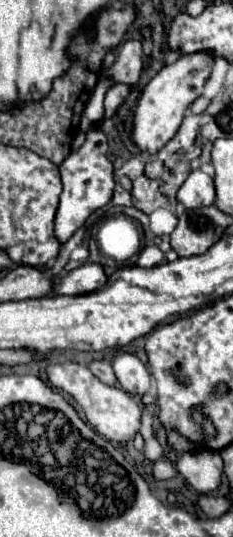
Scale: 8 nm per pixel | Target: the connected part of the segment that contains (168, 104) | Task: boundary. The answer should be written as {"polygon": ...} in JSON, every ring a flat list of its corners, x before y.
{"polygon":[[197,52,197,54,183,54,175,64,165,66,151,82,143,88,135,116,133,116,133,130,131,130,131,142,147,154,159,152,179,130,185,110,191,106,195,98,201,96,203,86,213,70,215,58,209,52]]}

